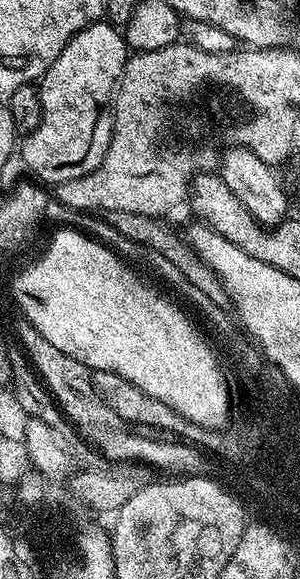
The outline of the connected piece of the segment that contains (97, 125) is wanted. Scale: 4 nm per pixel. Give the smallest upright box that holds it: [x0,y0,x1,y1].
[21,20,128,184]

